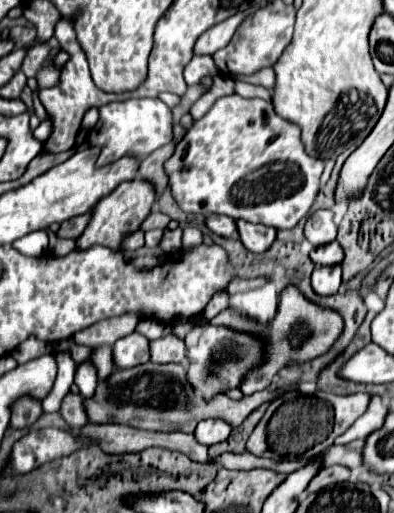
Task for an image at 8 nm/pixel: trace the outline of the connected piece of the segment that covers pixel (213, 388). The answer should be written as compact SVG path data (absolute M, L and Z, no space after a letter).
M205 326L199 342L187 350L187 358L191 362L187 378L193 384L193 388L199 390L209 400L219 392L237 388L243 374L261 362L261 354L263 354L263 344L257 338L221 326Z

